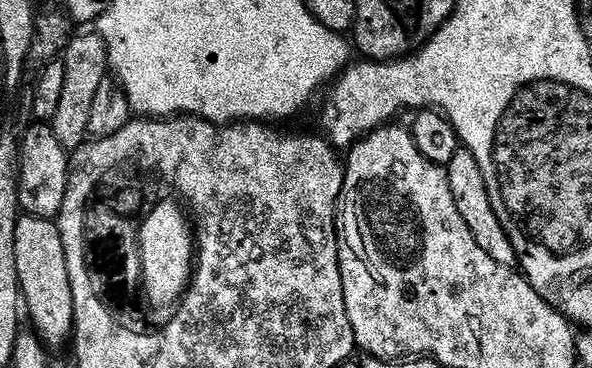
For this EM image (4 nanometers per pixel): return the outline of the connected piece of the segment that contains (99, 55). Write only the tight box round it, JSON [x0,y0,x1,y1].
[51,34,110,152]

